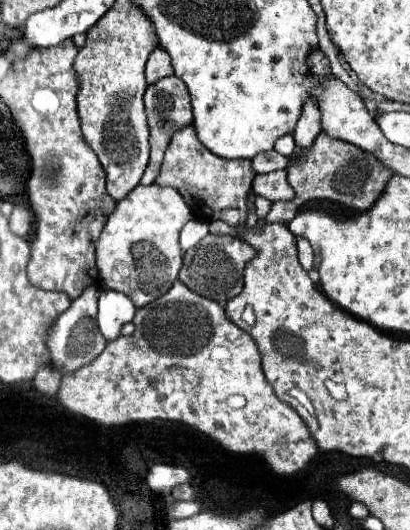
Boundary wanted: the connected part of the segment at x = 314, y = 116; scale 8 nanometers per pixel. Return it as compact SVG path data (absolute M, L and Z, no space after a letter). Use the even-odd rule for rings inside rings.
M307 102L303 114L297 122L297 128L293 132L295 146L301 150L309 150L319 134L321 134L321 114L319 114L315 102Z

